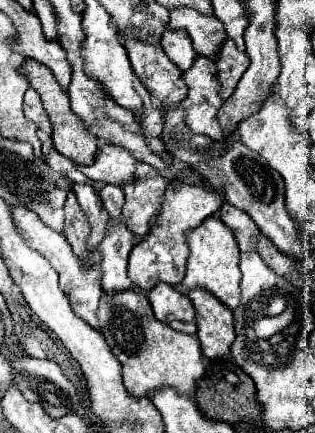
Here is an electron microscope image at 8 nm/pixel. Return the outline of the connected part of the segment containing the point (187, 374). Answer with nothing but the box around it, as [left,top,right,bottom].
[97,288,203,398]

